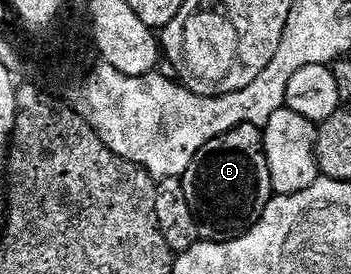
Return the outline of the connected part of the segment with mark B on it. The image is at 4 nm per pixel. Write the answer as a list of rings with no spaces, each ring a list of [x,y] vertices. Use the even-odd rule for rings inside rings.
[[[238,124],[224,136],[208,142],[186,172],[183,190],[201,225],[203,240],[215,240],[220,244],[253,230],[273,198],[264,129],[258,124]]]

